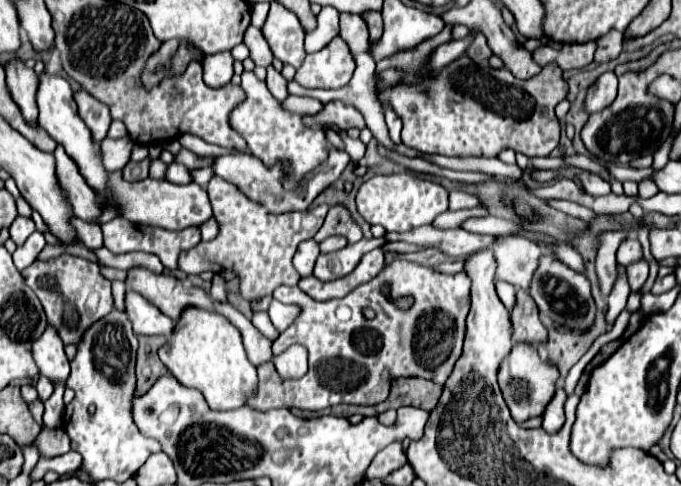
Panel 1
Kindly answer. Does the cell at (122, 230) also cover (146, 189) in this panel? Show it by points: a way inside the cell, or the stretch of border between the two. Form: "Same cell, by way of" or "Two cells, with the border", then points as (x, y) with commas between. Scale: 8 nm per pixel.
Two cells, with the border (117, 217), (131, 222), (135, 222), (135, 224), (142, 224), (143, 226), (154, 226), (172, 231), (184, 230), (189, 226), (200, 227)

